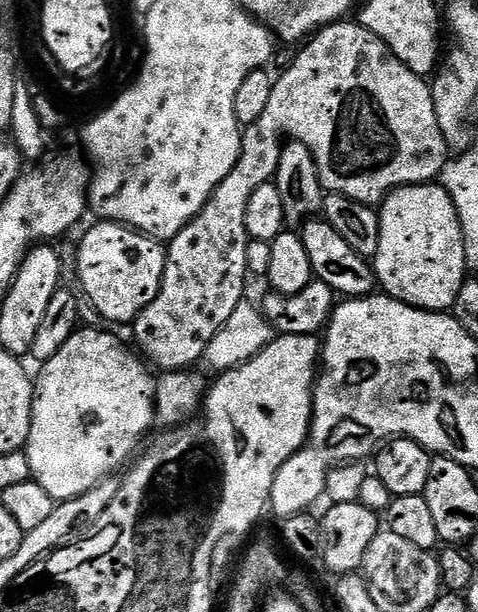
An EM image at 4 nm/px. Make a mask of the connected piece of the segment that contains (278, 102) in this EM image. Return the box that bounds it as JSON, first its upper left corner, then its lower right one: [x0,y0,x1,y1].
[133,22,449,372]

